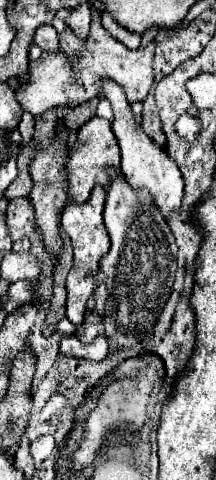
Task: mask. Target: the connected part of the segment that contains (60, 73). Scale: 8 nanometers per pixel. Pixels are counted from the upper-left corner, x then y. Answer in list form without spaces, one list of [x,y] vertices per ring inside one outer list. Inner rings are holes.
[[[96,18],[92,20],[90,36],[80,54],[76,54],[74,58],[68,58],[64,52],[56,52],[56,54],[44,52],[40,60],[30,62],[28,82],[20,84],[16,98],[26,112],[30,112],[32,116],[40,116],[58,106],[60,108],[76,106],[76,104],[84,104],[92,98],[102,96],[102,80],[110,78],[124,88],[130,104],[144,102],[154,82],[154,66],[152,66],[154,60],[152,58],[154,58],[154,42],[148,44],[146,48],[130,50],[120,40],[112,38],[102,28],[100,18]]]

